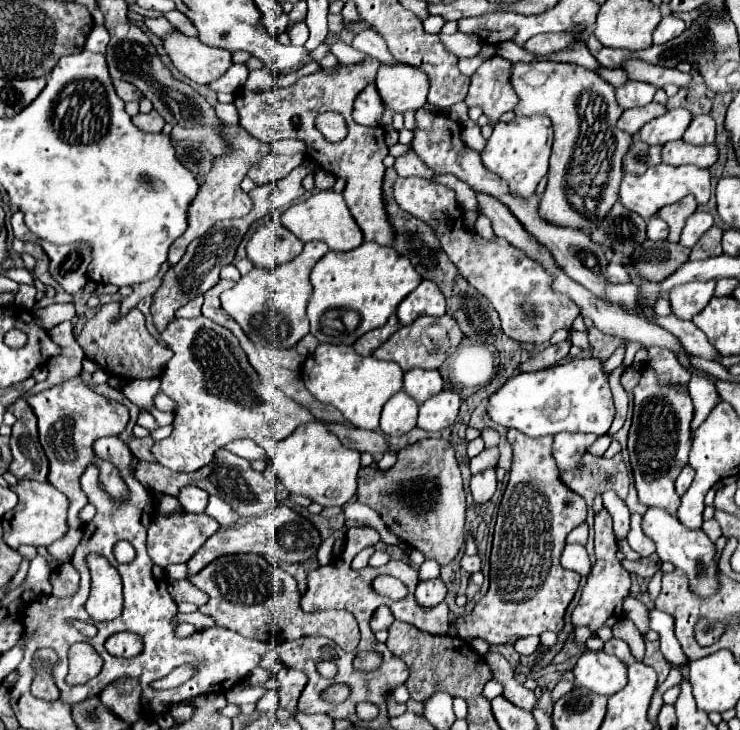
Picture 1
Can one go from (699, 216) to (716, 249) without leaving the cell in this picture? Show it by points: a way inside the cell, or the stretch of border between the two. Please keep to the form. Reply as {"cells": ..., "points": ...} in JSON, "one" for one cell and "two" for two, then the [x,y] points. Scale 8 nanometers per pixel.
{"cells":"two","points":[[691,248],[694,247],[696,243],[698,243],[698,241],[702,238],[702,235],[704,235],[704,233],[707,233],[713,227],[714,224]]}

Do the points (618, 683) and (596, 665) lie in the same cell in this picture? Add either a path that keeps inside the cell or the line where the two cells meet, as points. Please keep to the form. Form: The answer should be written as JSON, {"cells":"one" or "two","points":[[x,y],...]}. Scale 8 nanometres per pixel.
{"cells":"one","points":[[604,678]]}

